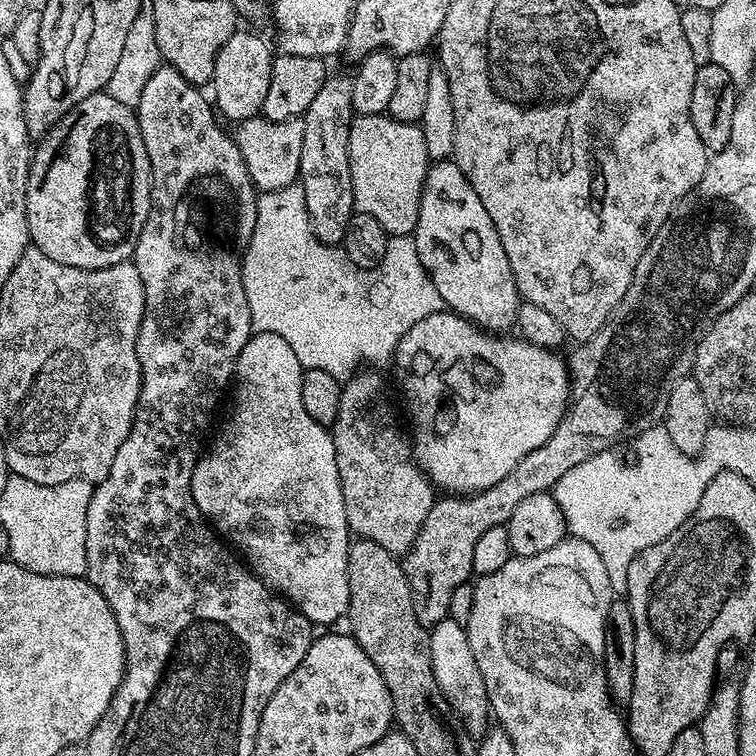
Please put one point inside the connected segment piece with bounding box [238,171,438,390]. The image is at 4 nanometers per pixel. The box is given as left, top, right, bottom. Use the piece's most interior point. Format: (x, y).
(337, 317)

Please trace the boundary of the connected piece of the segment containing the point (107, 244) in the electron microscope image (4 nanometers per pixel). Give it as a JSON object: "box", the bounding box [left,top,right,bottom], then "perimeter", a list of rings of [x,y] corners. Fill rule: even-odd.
{"box":[26,90,150,266],"perimeter":[[[102,90],[82,92],[77,100],[70,102],[55,116],[45,119],[39,125],[32,141],[32,157],[28,167],[28,181],[26,182],[26,226],[31,243],[37,244],[46,254],[54,254],[58,262],[70,262],[78,266],[102,266],[106,262],[114,262],[119,256],[128,256],[136,244],[138,234],[142,230],[142,222],[146,218],[146,210],[150,202],[150,158],[146,158],[146,146],[142,146],[142,134],[136,121],[136,113],[131,108],[122,106],[122,102],[110,98]]]}

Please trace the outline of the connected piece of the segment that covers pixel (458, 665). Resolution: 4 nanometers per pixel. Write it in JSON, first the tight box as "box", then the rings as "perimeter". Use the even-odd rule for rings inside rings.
{"box":[424,622,490,735],"perimeter":[[[442,622],[438,626],[434,626],[424,636],[424,647],[428,650],[429,668],[432,671],[433,683],[436,685],[437,691],[443,698],[443,701],[448,704],[449,709],[453,713],[458,712],[459,716],[464,720],[462,721],[463,727],[469,735],[483,735],[488,726],[486,725],[486,718],[489,719],[490,716],[489,706],[487,705],[483,680],[480,679],[475,660],[472,659],[469,652],[468,644],[462,642],[459,627],[452,622]]]}

